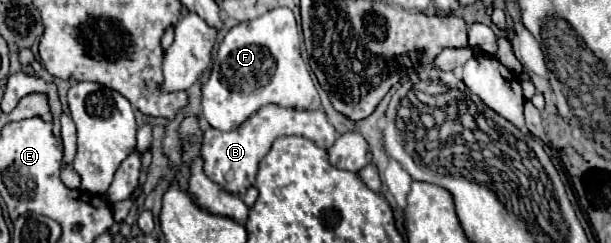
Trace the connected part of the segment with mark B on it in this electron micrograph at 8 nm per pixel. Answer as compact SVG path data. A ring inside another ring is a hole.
M269 104L261 108L255 116L243 122L237 130L221 132L211 126L203 130L201 158L205 176L223 186L225 190L233 190L233 194L245 194L249 186L255 184L259 162L271 150L271 144L281 136L303 136L315 142L319 148L329 148L335 142L335 128L329 124L323 110L301 110L301 108L281 108L277 104Z

